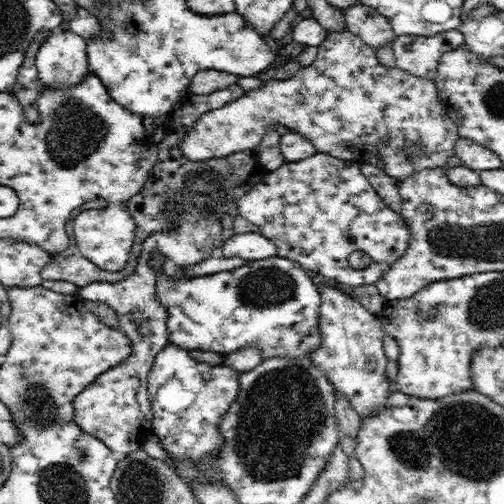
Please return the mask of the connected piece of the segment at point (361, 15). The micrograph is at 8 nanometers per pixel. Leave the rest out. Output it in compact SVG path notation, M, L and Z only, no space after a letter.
M358 2L343 9L343 13L347 29L374 50L381 44L391 44L397 37L388 19L374 7Z

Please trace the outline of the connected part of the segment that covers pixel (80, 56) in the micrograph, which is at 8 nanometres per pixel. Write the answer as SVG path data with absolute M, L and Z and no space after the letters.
M62 27L46 35L35 60L41 83L54 89L77 85L90 73L86 39Z

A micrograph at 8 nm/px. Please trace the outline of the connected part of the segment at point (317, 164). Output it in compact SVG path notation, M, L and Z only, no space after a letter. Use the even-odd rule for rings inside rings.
M322 152L299 161L286 162L264 174L236 204L239 214L255 224L259 232L278 247L278 256L299 262L304 271L310 274L346 286L370 286L379 282L394 262L406 254L410 242L410 227L406 219L386 206L362 173L360 164ZM355 250L364 251L370 257L367 269L355 270L350 267L348 256Z

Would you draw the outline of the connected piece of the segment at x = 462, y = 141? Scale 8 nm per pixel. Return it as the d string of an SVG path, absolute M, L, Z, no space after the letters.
M458 138L454 154L468 168L478 170L479 172L503 167L503 162L494 151L470 138Z

